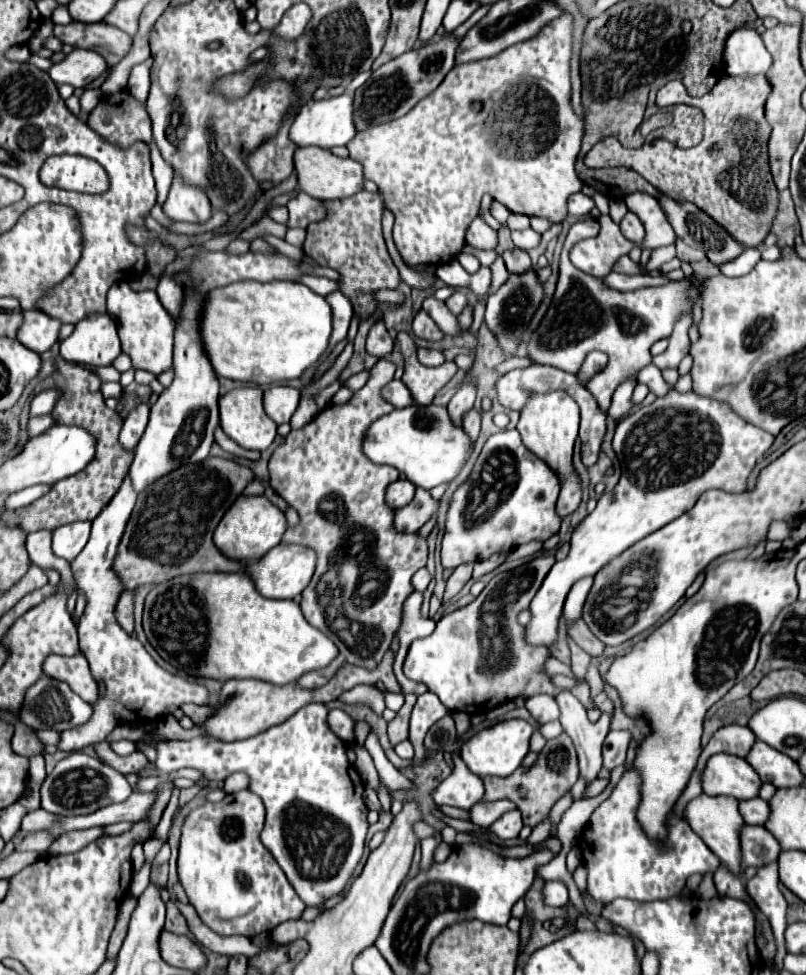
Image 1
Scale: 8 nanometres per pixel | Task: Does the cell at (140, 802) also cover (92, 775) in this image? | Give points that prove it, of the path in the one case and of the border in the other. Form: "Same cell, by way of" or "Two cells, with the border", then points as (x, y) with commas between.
Two cells, with the border (57, 816), (89, 815), (108, 805), (126, 801), (134, 792)

